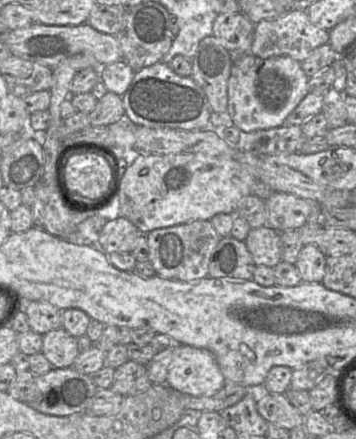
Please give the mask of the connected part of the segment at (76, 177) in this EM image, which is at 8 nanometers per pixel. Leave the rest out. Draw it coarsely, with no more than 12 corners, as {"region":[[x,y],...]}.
{"region":[[95,152],[71,154],[66,186],[88,198],[116,185],[117,167]]}

